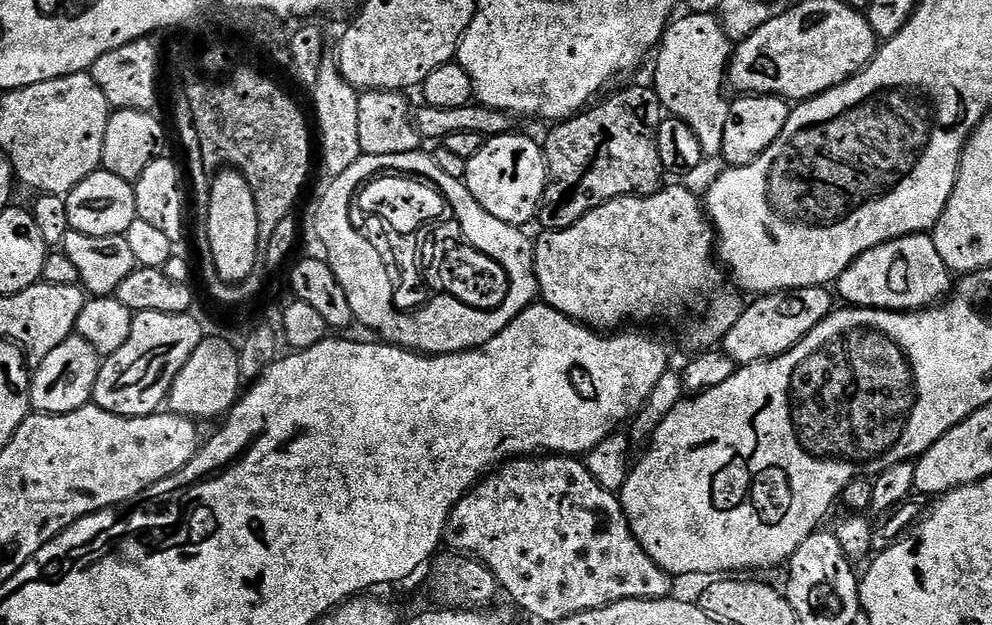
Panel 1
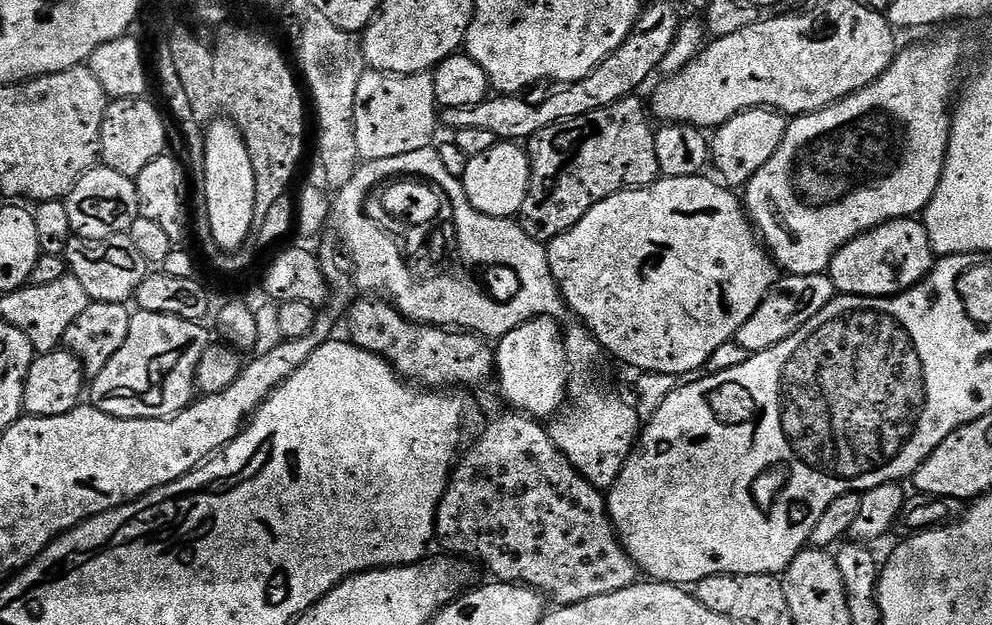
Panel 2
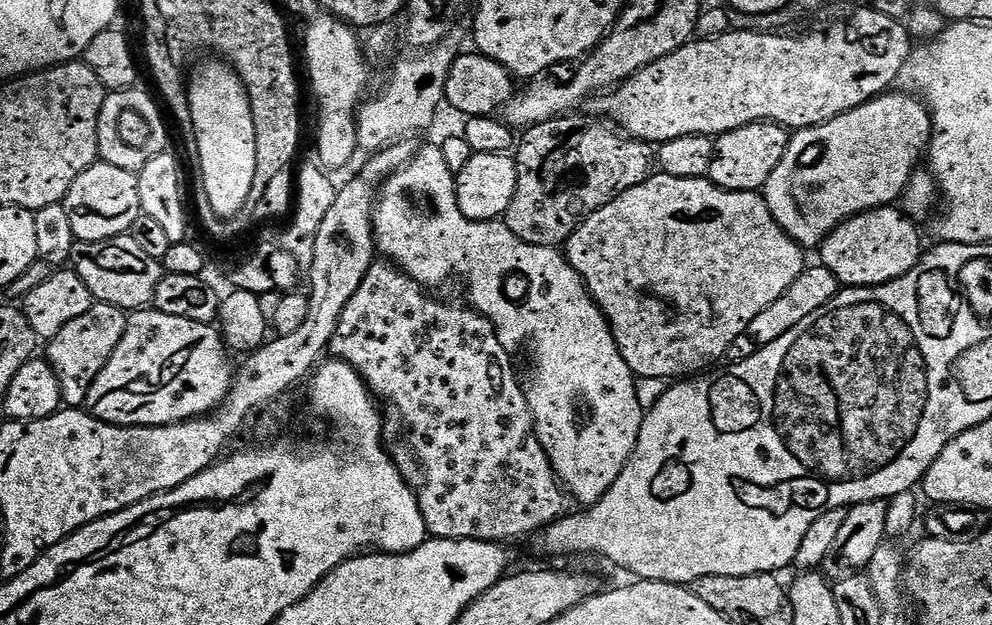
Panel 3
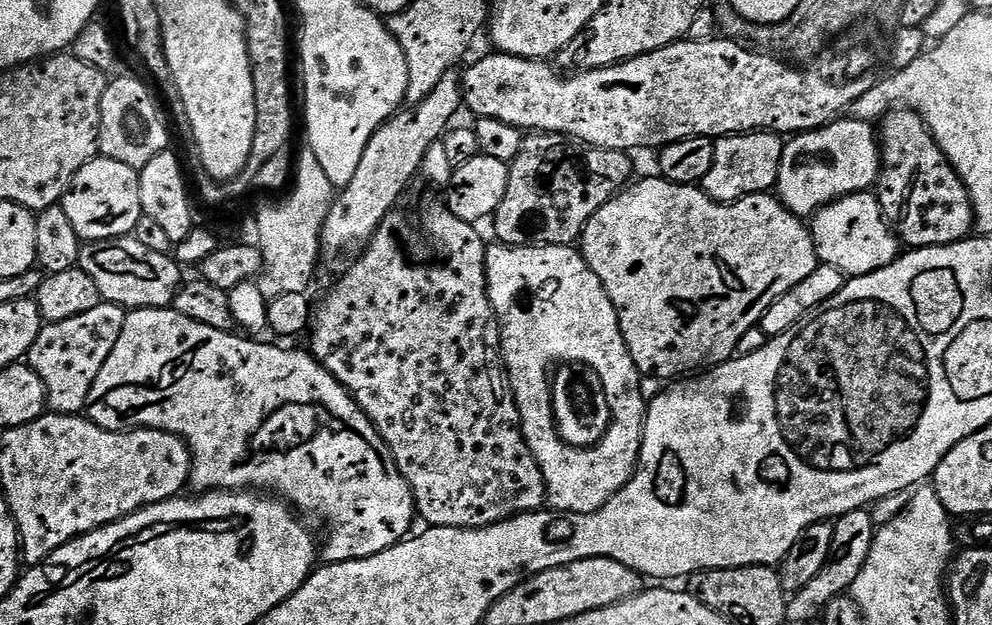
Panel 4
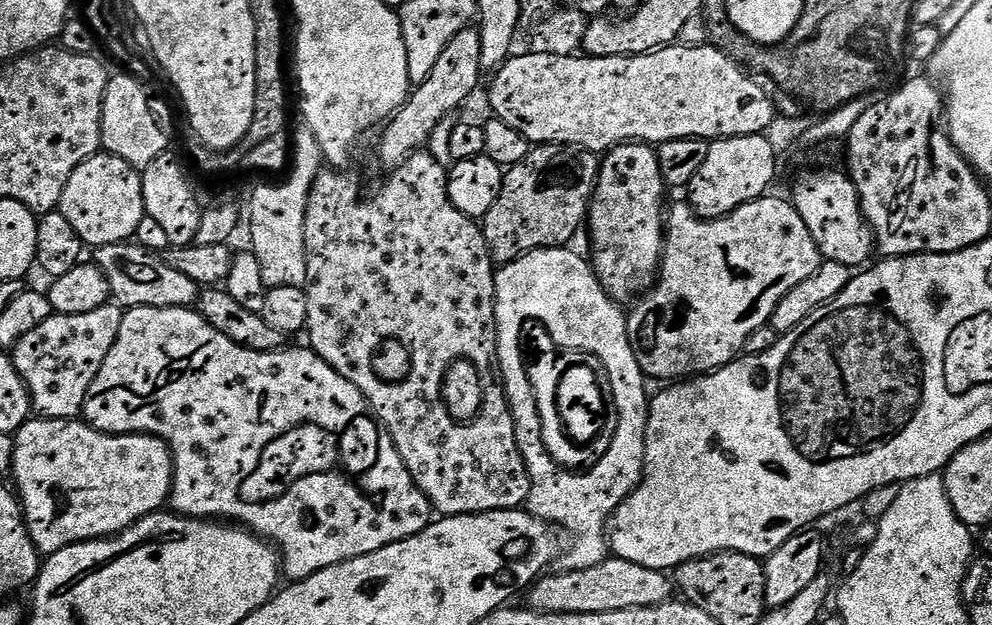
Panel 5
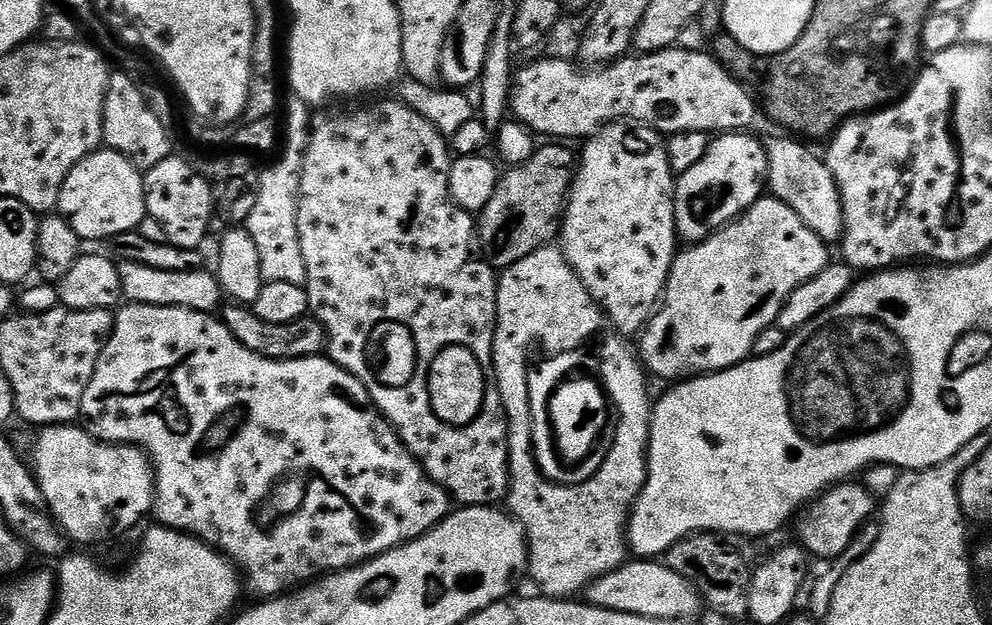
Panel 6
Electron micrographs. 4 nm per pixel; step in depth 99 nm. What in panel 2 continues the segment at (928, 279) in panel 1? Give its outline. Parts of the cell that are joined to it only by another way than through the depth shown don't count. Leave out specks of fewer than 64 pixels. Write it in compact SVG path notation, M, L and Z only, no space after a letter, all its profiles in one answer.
M919 219L888 220L842 246L826 275L842 296L897 296L926 279L933 263L930 238Z

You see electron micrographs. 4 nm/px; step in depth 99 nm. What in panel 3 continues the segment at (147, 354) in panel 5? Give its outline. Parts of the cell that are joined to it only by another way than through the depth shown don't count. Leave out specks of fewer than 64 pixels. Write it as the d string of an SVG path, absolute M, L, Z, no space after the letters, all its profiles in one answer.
M155 310L133 311L126 334L122 334L122 342L118 342L118 350L110 354L110 362L106 362L102 374L94 378L94 386L90 386L86 410L102 422L120 424L123 428L157 428L209 415L224 403L232 388L231 358L223 336L211 324L190 322L190 318L174 318Z

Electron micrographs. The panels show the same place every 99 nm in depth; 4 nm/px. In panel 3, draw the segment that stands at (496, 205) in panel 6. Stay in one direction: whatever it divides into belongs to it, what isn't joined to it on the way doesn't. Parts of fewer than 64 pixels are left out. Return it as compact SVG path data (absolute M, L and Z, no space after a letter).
M580 115L535 124L521 140L519 137L514 152L518 186L506 223L522 242L547 248L567 245L576 227L590 214L653 175L654 152L643 140L621 134L603 119L587 120Z

